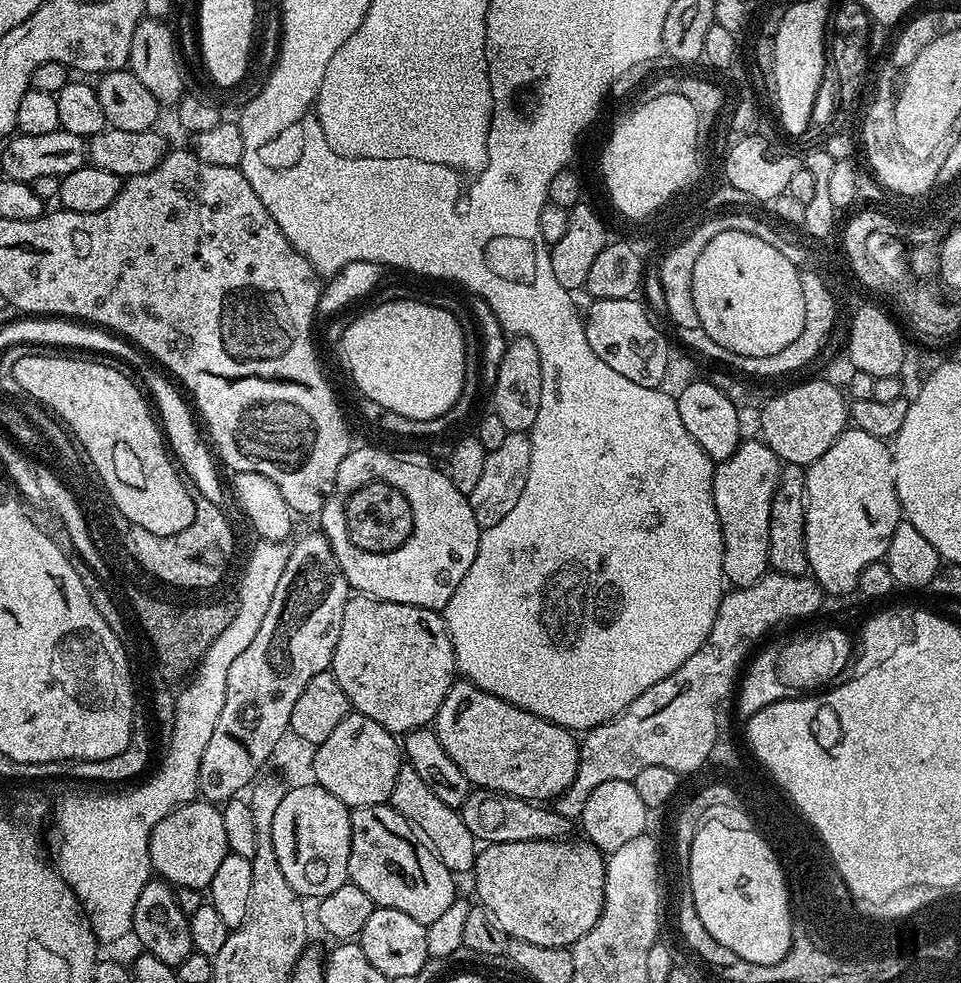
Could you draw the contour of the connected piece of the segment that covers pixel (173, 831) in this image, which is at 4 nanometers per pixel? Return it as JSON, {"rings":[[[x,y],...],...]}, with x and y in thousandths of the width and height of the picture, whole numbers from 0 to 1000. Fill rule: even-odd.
{"rings":[[[211,812],[199,814],[198,817],[173,828],[173,832],[169,832],[164,840],[160,840],[154,858],[154,872],[159,888],[183,903],[198,901],[215,904],[227,886],[231,873],[235,873],[237,868],[235,844],[231,840],[229,822]]]}

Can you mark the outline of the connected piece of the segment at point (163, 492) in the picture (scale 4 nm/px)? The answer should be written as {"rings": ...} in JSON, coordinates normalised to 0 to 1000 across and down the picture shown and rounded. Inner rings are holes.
{"rings":[[[70,361],[22,364],[16,369],[15,375],[18,394],[23,399],[25,397],[26,404],[57,420],[77,448],[79,443],[80,450],[87,455],[84,456],[86,463],[97,468],[99,476],[105,482],[114,513],[125,513],[125,517],[129,517],[129,521],[133,521],[137,529],[146,529],[146,533],[150,533],[150,537],[158,537],[158,541],[183,541],[183,537],[191,537],[191,533],[200,530],[201,524],[193,514],[196,505],[191,505],[191,496],[187,496],[187,488],[183,488],[179,476],[174,476],[180,470],[180,465],[147,392],[112,370],[95,370],[92,366],[78,366]]]}

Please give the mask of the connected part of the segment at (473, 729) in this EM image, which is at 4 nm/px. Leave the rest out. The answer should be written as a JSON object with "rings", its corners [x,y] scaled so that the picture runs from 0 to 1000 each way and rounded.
{"rings":[[[486,694],[471,695],[454,727],[452,744],[472,779],[497,802],[574,816],[601,787],[604,759],[596,746]]]}

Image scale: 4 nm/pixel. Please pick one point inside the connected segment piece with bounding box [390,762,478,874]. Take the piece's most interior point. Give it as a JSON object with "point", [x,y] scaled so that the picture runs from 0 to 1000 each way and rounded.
{"point":[459,839]}

